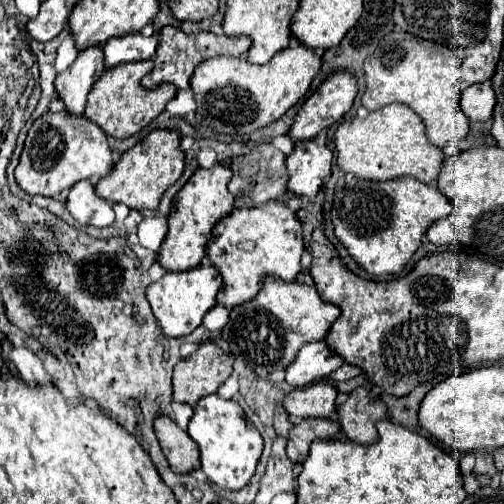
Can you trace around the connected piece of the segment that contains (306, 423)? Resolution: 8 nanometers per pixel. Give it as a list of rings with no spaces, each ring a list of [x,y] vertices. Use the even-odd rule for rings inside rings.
[[[306,418],[300,424],[296,424],[290,430],[288,436],[288,458],[296,464],[302,464],[308,456],[308,448],[318,438],[332,438],[340,430],[340,424],[336,420],[328,418]]]

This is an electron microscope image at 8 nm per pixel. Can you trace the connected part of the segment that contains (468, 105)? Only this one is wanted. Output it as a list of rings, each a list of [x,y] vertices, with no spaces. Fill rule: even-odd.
[[[490,80],[468,86],[460,98],[460,108],[466,114],[466,118],[478,122],[486,122],[492,116],[494,104],[496,104],[496,96]]]

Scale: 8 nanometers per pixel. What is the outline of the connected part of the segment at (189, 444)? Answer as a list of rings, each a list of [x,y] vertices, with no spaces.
[[[160,416],[154,422],[154,430],[160,440],[162,452],[174,472],[190,474],[200,466],[198,446],[192,442],[188,432],[184,432],[174,420],[170,420],[168,416]]]

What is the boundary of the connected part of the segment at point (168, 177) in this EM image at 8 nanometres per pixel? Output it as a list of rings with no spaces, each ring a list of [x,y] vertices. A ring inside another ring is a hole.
[[[152,130],[144,140],[122,154],[112,174],[96,184],[96,192],[112,204],[122,202],[138,212],[156,210],[162,194],[182,176],[184,164],[186,162],[180,148],[180,134],[174,130]]]

